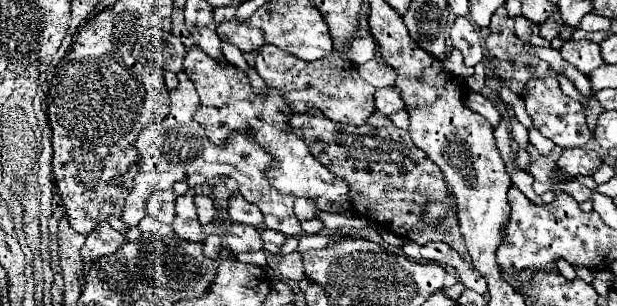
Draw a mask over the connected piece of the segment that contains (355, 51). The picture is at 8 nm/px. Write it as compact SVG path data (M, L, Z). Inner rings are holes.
M364 37L364 39L352 39L348 49L342 53L342 59L360 65L364 61L370 61L376 55L376 45L372 41L372 37Z

